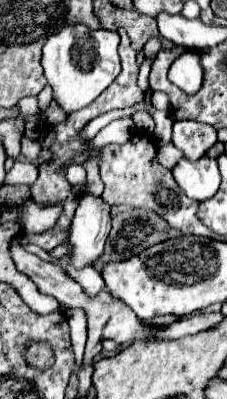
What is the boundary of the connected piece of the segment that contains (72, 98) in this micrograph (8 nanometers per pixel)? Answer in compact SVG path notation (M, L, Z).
M82 24L66 26L46 40L42 48L42 68L52 88L54 102L64 110L64 114L72 114L94 102L116 80L120 74L118 44L118 32L90 30Z

